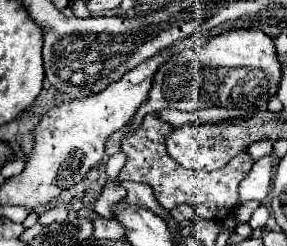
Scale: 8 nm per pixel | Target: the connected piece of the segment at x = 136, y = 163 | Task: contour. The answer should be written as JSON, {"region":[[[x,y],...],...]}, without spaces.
{"region":[[[148,113],[144,117],[144,123],[138,131],[126,135],[122,139],[122,151],[128,155],[126,165],[120,169],[118,179],[120,181],[146,181],[154,187],[156,199],[160,201],[160,205],[164,209],[174,209],[178,205],[192,205],[196,209],[198,217],[204,219],[224,219],[232,213],[232,209],[238,203],[238,185],[240,181],[250,173],[254,159],[250,157],[248,151],[240,153],[238,157],[234,157],[226,167],[222,167],[220,171],[188,171],[182,165],[178,165],[164,147],[166,137],[174,131],[174,127],[170,123],[164,123],[158,113]]]}

